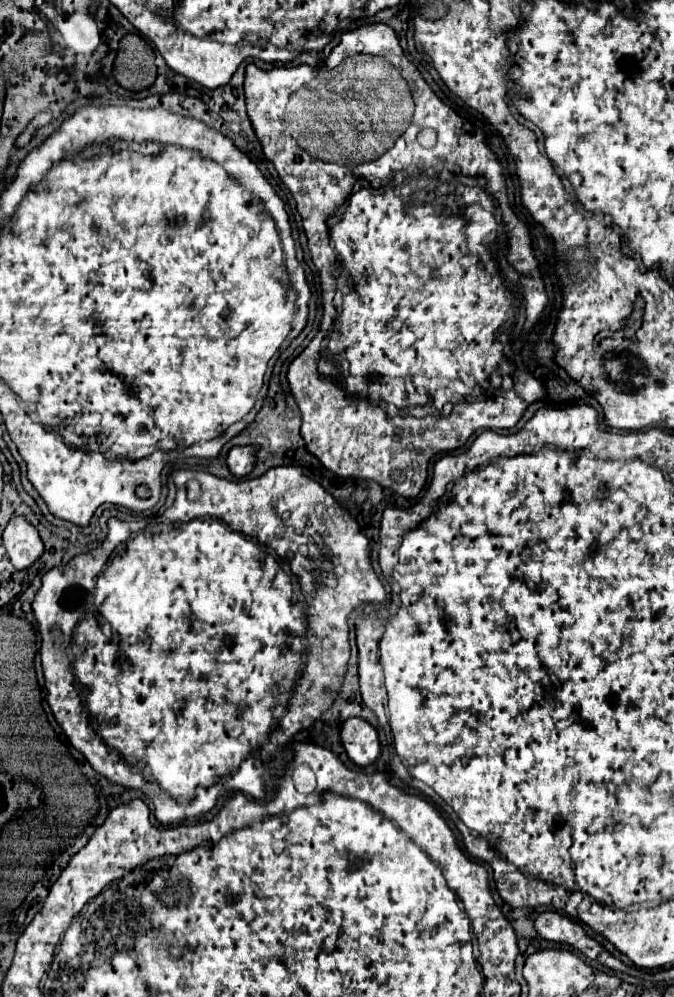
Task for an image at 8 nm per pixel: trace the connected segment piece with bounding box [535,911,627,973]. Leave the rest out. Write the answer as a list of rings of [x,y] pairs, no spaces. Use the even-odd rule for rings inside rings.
[[[553,911],[539,913],[535,919],[535,929],[543,939],[573,945],[575,949],[579,949],[589,959],[601,961],[603,965],[611,967],[613,971],[627,973],[627,965],[619,963],[619,959],[615,959],[601,943],[597,943],[593,937],[589,937],[579,923],[567,919],[565,915],[559,915]]]

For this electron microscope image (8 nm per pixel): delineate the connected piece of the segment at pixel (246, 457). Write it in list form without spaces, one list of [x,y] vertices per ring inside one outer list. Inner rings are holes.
[[[245,445],[245,447],[233,447],[227,453],[227,467],[235,477],[245,477],[255,463],[255,447]]]

